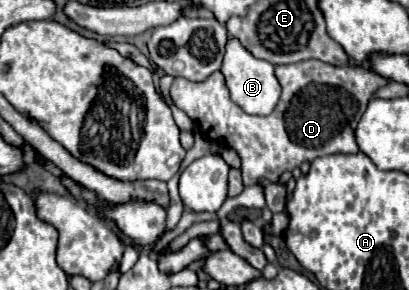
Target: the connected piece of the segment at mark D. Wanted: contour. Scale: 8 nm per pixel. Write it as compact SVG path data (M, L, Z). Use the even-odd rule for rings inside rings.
M320 60L276 66L276 78L282 84L282 96L268 116L246 114L234 104L222 72L210 74L204 82L174 78L170 90L174 104L200 126L204 138L226 144L240 154L246 186L256 184L260 178L278 182L286 170L292 170L306 160L312 162L314 158L328 154L356 154L358 144L354 130L376 90L390 84L390 80L360 64L336 68Z

